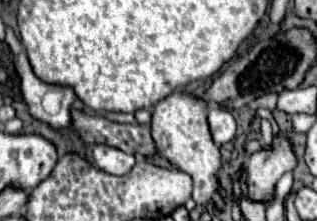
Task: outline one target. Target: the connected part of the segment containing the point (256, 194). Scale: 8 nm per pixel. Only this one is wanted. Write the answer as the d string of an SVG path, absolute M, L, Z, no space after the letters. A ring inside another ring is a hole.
M279 131L277 135L273 135L271 149L259 149L253 155L249 155L247 195L255 201L271 199L277 179L287 171L295 171L295 167L297 167L297 155L293 151L293 143L287 137L287 133Z

